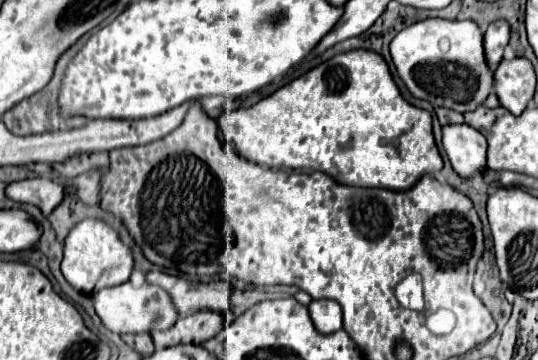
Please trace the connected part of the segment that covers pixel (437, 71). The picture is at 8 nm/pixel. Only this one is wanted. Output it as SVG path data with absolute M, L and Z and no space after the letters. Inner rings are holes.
M449 19L417 21L415 25L405 27L393 37L389 51L397 75L407 85L407 89L415 97L425 99L433 105L465 113L481 105L485 97L493 91L493 75L483 55L483 31L473 21L449 21Z

